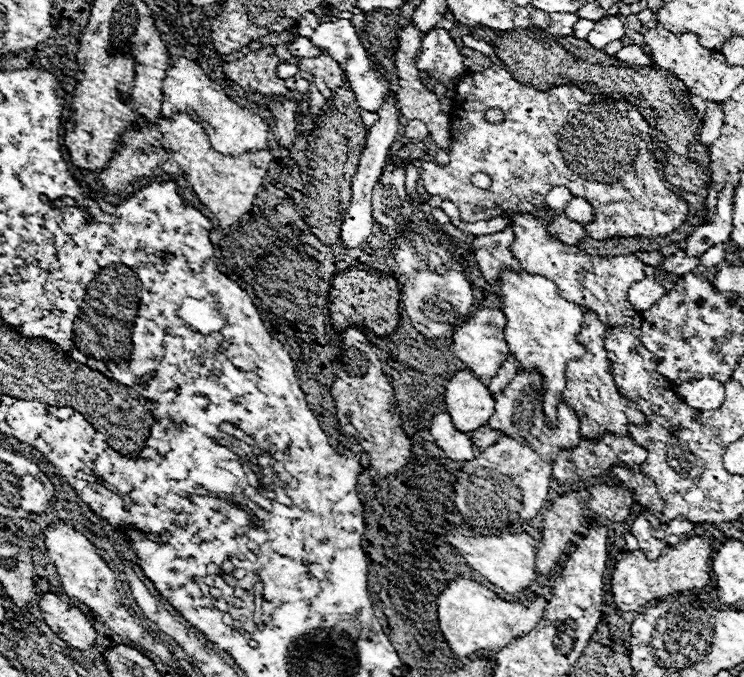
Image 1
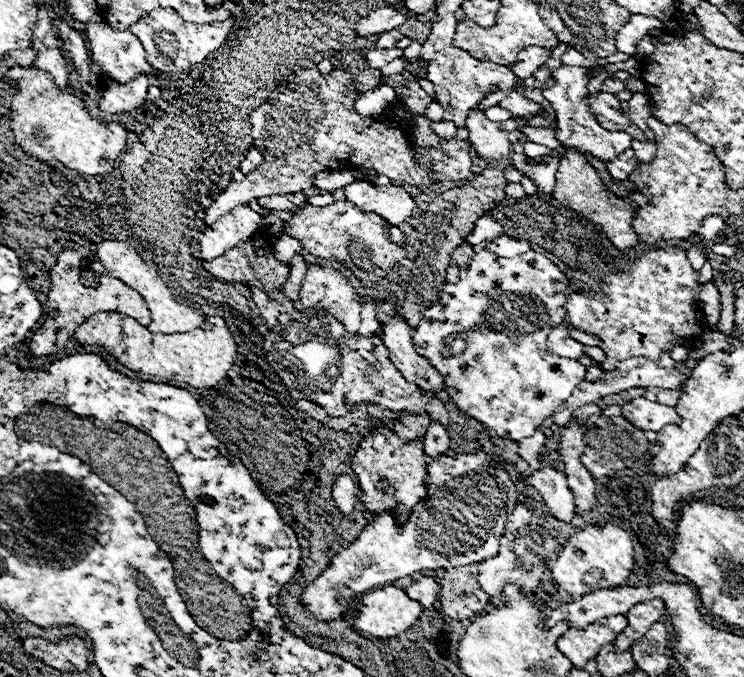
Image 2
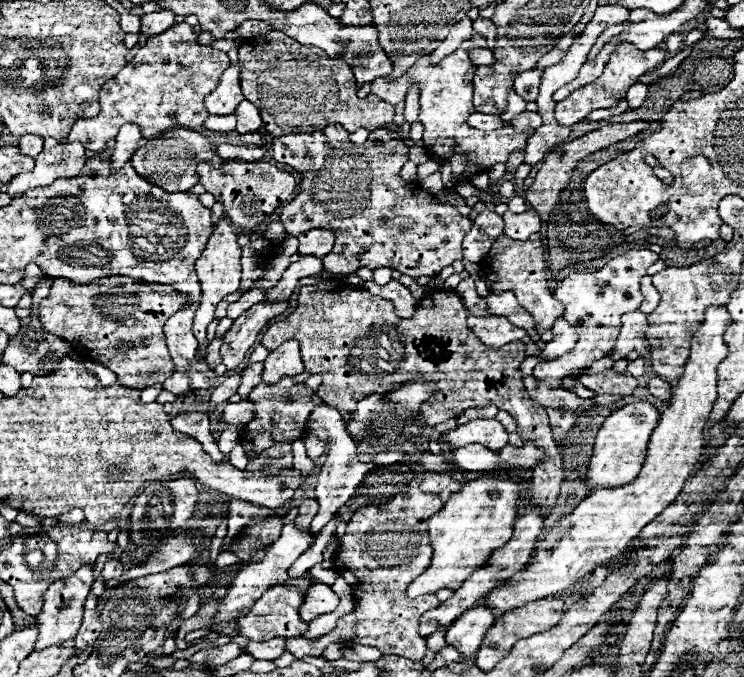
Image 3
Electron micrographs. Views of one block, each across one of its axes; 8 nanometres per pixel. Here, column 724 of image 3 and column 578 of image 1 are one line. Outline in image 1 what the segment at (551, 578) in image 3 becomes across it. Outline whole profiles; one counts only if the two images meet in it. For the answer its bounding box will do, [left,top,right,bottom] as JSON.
[498,270,584,422]

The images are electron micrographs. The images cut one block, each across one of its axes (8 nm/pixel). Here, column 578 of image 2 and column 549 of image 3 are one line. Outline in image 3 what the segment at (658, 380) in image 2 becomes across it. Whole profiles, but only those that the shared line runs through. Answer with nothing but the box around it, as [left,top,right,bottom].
[524,376,582,412]

